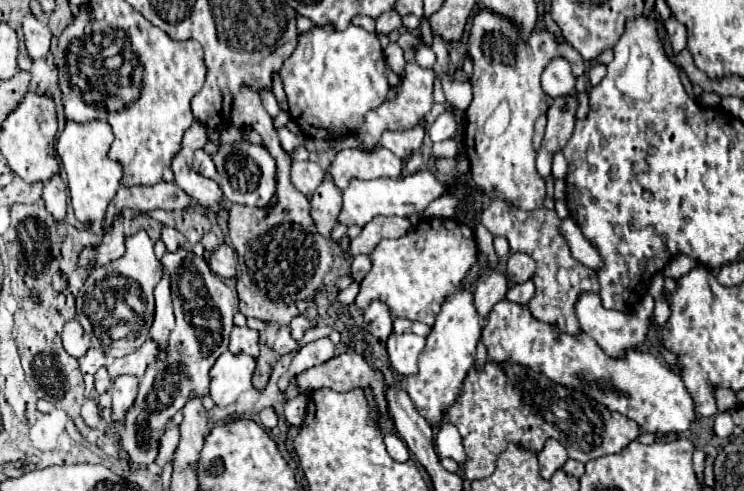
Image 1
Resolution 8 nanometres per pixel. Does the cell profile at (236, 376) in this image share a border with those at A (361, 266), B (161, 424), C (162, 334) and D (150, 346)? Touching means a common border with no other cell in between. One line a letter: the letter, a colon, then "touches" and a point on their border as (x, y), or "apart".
A: apart
B: touches (211, 369)
C: apart
D: apart

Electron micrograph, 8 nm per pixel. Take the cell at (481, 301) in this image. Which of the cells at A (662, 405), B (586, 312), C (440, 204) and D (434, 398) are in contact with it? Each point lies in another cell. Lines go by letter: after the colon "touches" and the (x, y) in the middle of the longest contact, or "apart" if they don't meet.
A: touches (493, 307)
B: apart
C: apart
D: touches (475, 305)

